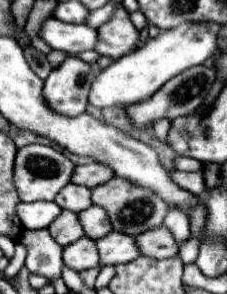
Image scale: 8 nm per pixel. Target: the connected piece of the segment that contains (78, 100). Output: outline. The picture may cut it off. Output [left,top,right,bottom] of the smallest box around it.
[43,55,93,117]

